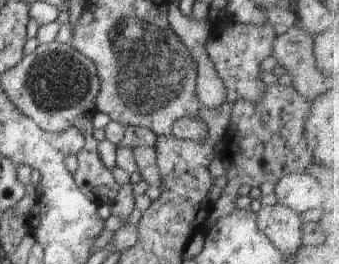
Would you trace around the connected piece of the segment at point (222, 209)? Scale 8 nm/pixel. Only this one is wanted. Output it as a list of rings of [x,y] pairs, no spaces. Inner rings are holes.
[[[280,82],[266,86],[262,101],[256,105],[244,99],[235,101],[220,158],[228,183],[222,188],[220,198],[212,203],[208,221],[203,223],[204,230],[237,208],[238,189],[242,185],[256,187],[266,181],[276,184],[284,176],[313,171],[313,155],[304,137],[311,102],[307,97],[302,97],[293,86],[286,87]]]

